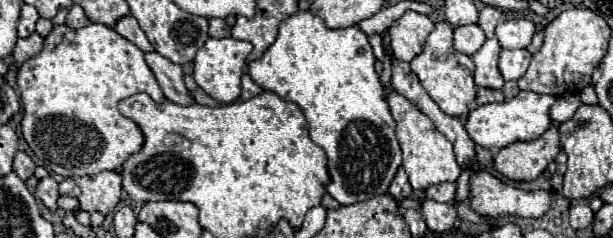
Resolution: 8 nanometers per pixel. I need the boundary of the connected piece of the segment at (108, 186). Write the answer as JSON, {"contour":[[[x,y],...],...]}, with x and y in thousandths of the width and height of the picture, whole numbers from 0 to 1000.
{"contour":[[[171,714],[129,756],[132,874],[142,891],[181,899],[197,840],[197,739],[188,714]]]}

